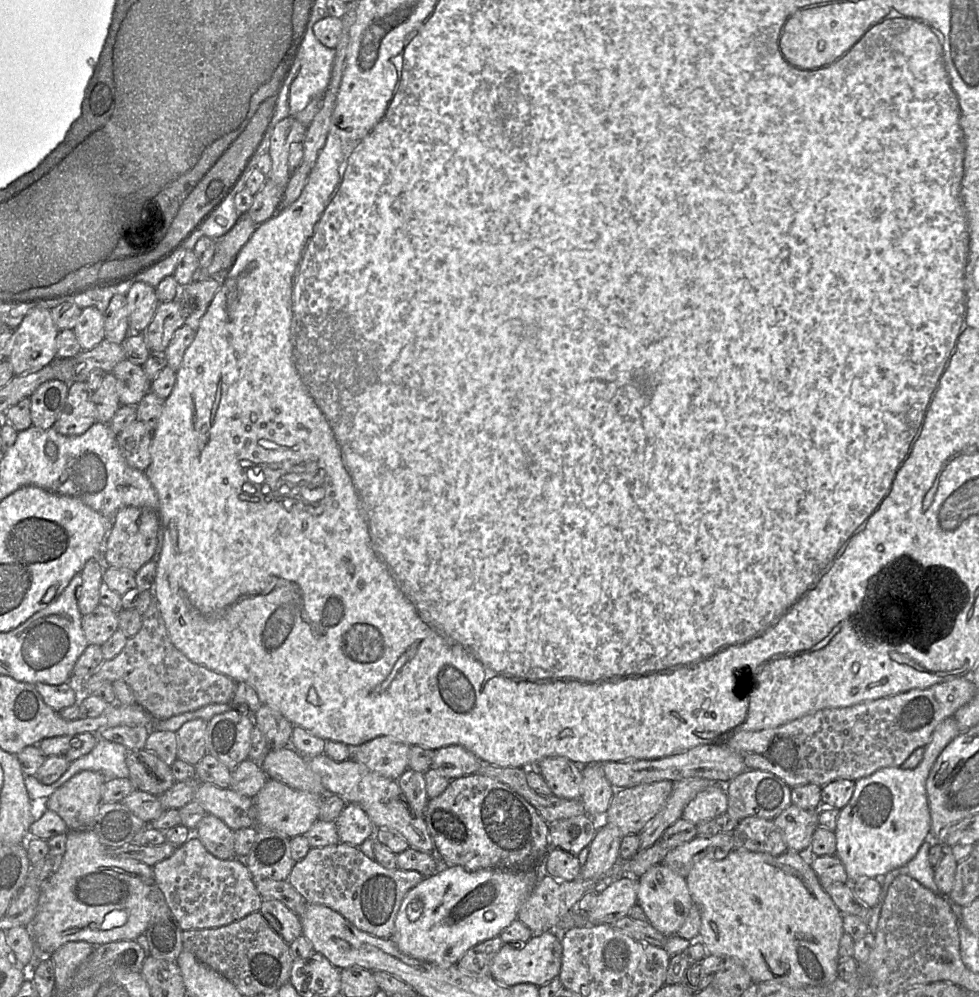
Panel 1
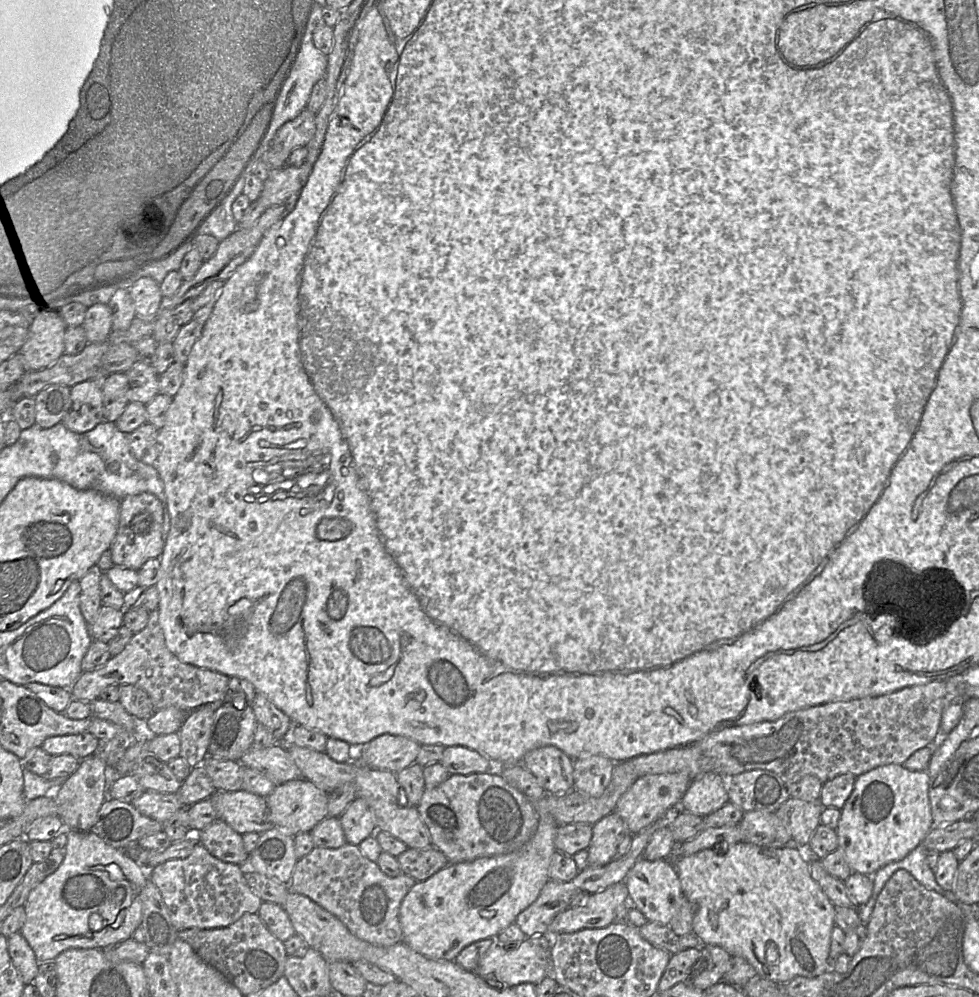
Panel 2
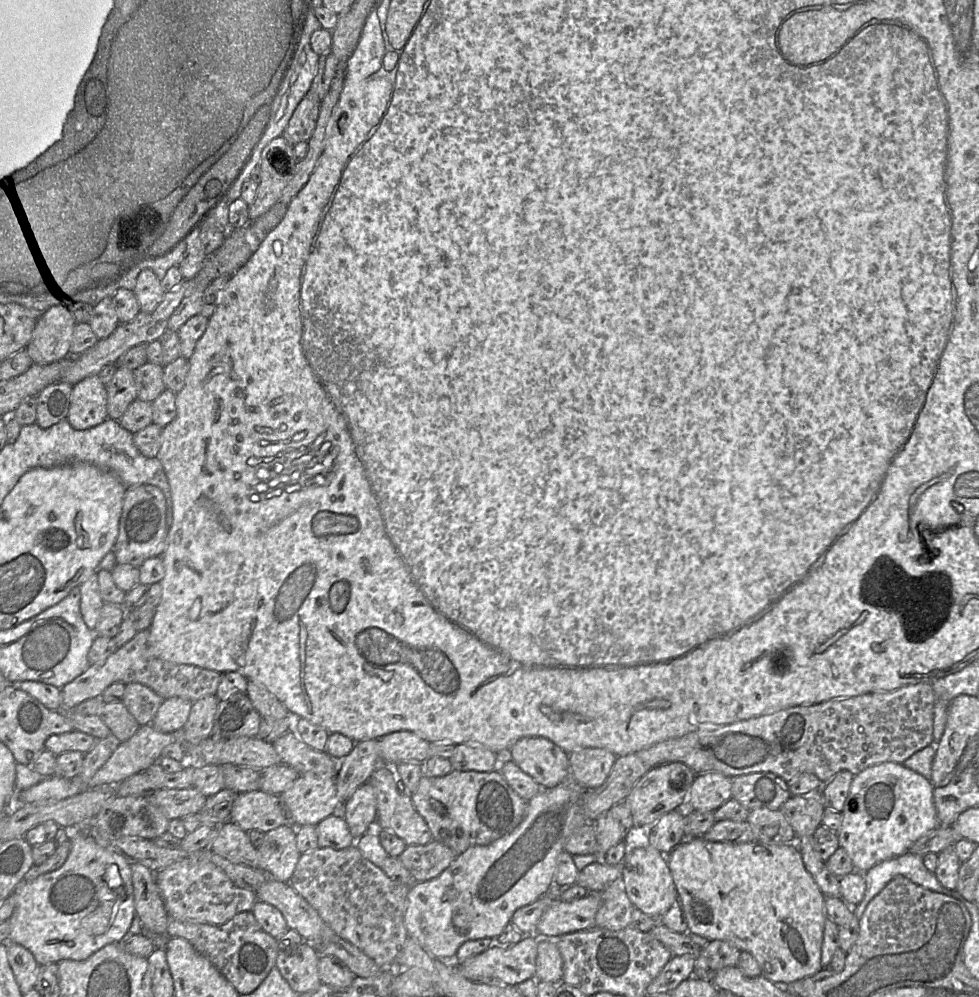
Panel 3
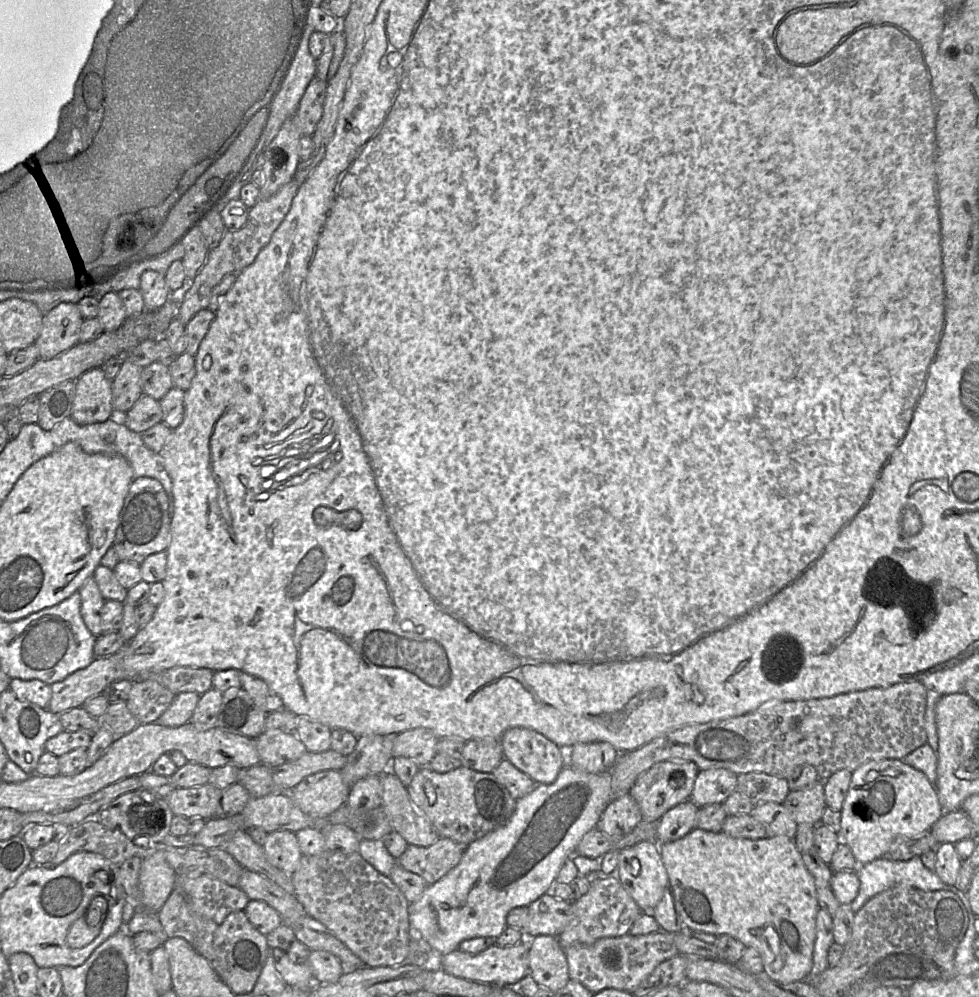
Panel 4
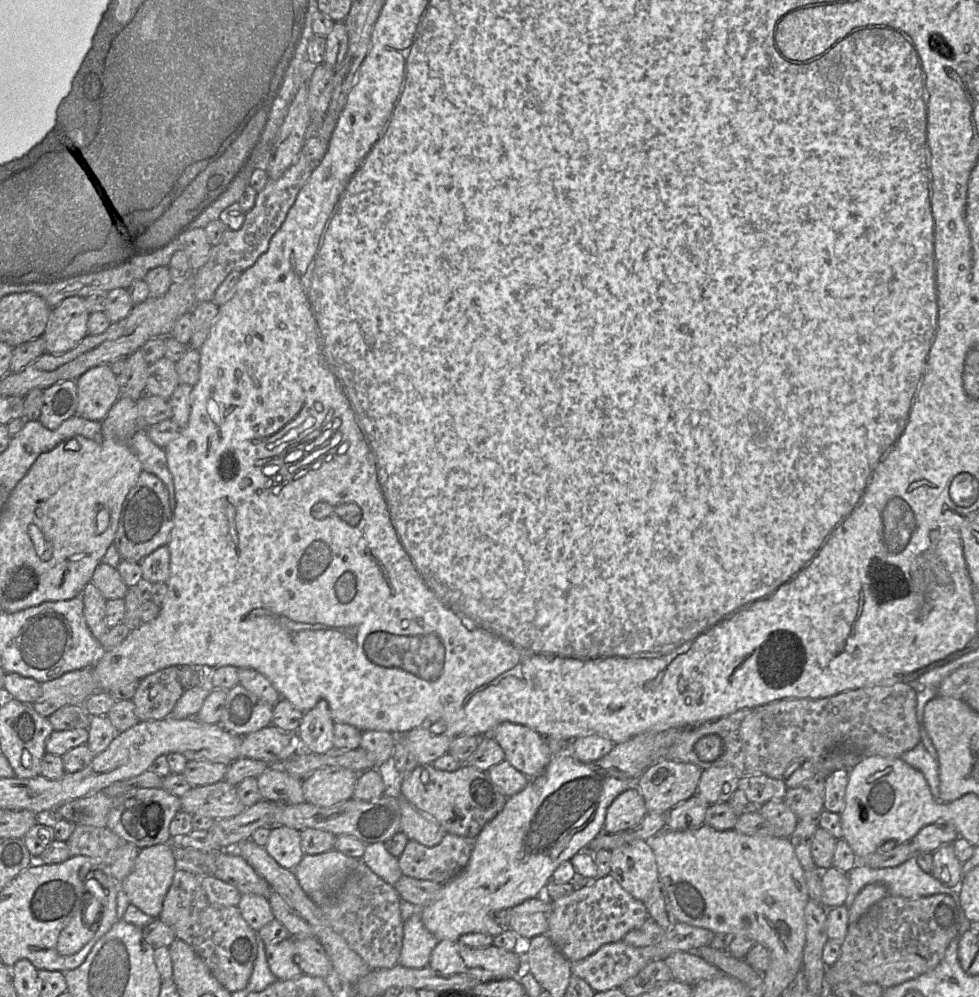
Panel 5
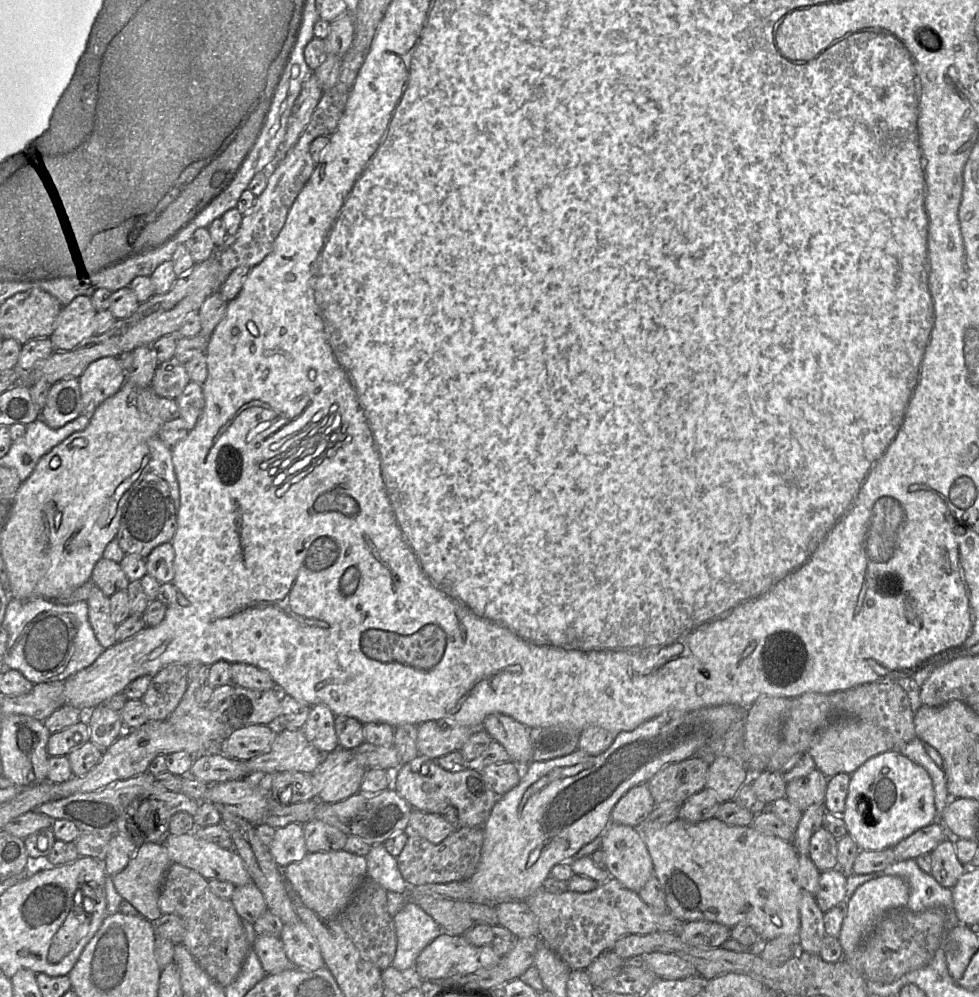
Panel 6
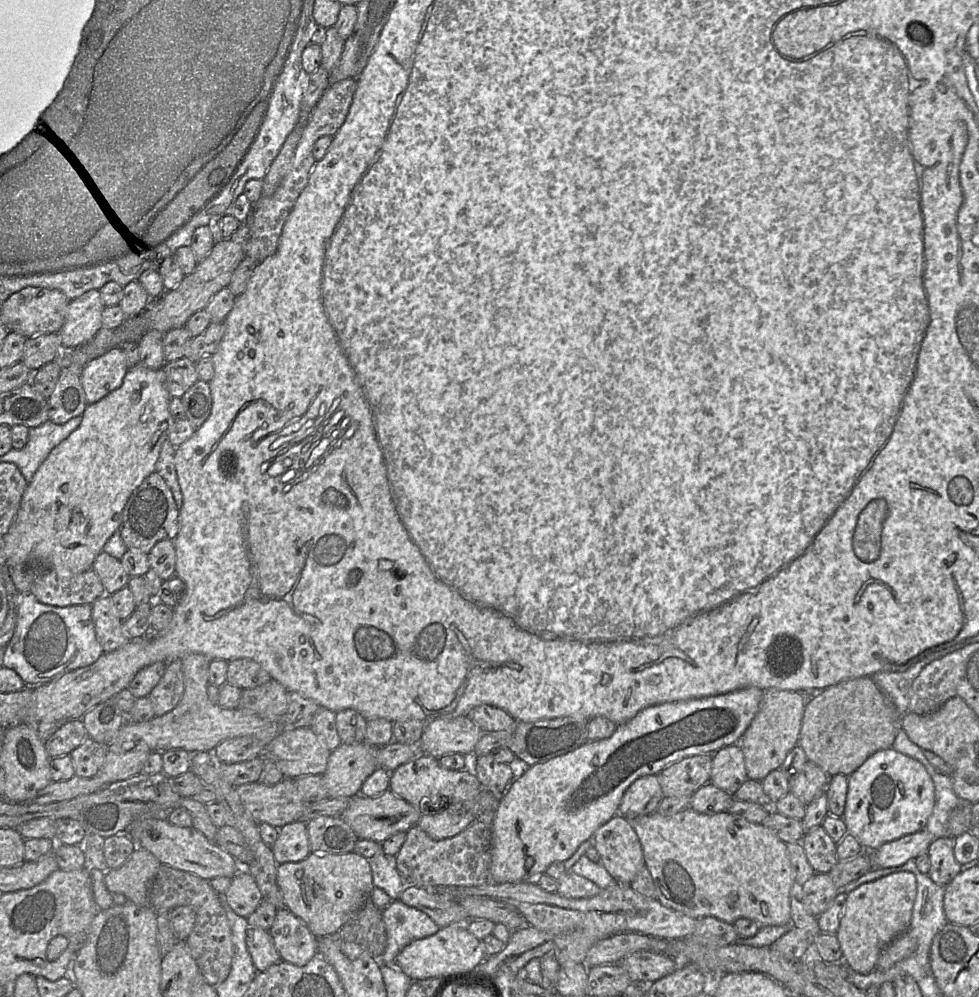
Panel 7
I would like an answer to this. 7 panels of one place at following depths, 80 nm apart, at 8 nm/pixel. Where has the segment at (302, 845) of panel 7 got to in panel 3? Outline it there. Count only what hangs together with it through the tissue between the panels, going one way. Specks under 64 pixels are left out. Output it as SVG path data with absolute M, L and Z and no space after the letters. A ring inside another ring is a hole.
M283 825L266 832L257 851L258 869L276 881L289 883L301 856L296 846L295 827Z

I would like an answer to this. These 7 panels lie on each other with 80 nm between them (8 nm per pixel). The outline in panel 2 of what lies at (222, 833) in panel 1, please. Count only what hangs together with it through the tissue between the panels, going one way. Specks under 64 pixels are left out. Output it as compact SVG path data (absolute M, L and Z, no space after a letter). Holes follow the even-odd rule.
M217 819L195 834L199 842L214 857L226 863L247 867L249 854L244 848L242 835L226 822Z

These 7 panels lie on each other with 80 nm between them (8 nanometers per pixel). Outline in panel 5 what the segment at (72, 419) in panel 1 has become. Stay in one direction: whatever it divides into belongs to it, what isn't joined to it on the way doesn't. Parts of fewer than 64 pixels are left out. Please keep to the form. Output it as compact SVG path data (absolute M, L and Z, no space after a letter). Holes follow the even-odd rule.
M109 364L90 368L76 384L76 415L85 419L103 421L120 397L117 376Z

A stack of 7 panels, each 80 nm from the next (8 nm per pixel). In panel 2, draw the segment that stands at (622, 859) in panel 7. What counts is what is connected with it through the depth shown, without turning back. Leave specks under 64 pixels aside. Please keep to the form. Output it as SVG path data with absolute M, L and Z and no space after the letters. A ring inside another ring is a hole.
M640 858L628 872L624 883L629 893L629 903L636 907L648 922L669 925L684 899L678 874L670 859L649 861Z

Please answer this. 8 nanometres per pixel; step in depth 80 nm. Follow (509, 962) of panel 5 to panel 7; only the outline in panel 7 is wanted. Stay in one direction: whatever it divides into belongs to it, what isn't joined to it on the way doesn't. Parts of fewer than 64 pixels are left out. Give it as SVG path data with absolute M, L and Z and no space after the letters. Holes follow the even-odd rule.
M451 924L440 928L435 934L415 940L402 949L395 959L397 967L412 981L453 975L470 975L484 959L485 947L481 940L472 935L465 924Z

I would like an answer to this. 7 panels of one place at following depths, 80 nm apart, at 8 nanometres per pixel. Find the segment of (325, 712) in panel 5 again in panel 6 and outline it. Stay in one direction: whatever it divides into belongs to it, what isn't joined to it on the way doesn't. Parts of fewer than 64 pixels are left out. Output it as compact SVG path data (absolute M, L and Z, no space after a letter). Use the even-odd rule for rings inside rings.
M317 704L311 706L302 728L307 740L325 755L339 748L334 722L335 715L330 708Z

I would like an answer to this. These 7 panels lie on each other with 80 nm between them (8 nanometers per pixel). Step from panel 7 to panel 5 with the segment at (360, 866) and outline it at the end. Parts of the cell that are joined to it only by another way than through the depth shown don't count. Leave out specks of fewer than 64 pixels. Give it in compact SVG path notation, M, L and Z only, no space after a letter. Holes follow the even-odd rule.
M332 849L316 855L304 854L291 871L304 892L315 904L321 905L340 890L348 875L362 862Z

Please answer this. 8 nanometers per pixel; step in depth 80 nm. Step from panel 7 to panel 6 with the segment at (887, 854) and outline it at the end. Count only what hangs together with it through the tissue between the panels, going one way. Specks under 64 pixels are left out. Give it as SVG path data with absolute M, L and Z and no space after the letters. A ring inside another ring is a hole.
M936 821L929 826L915 831L892 849L896 861L916 859L922 854L931 853L940 842L949 837L949 833L944 825Z

